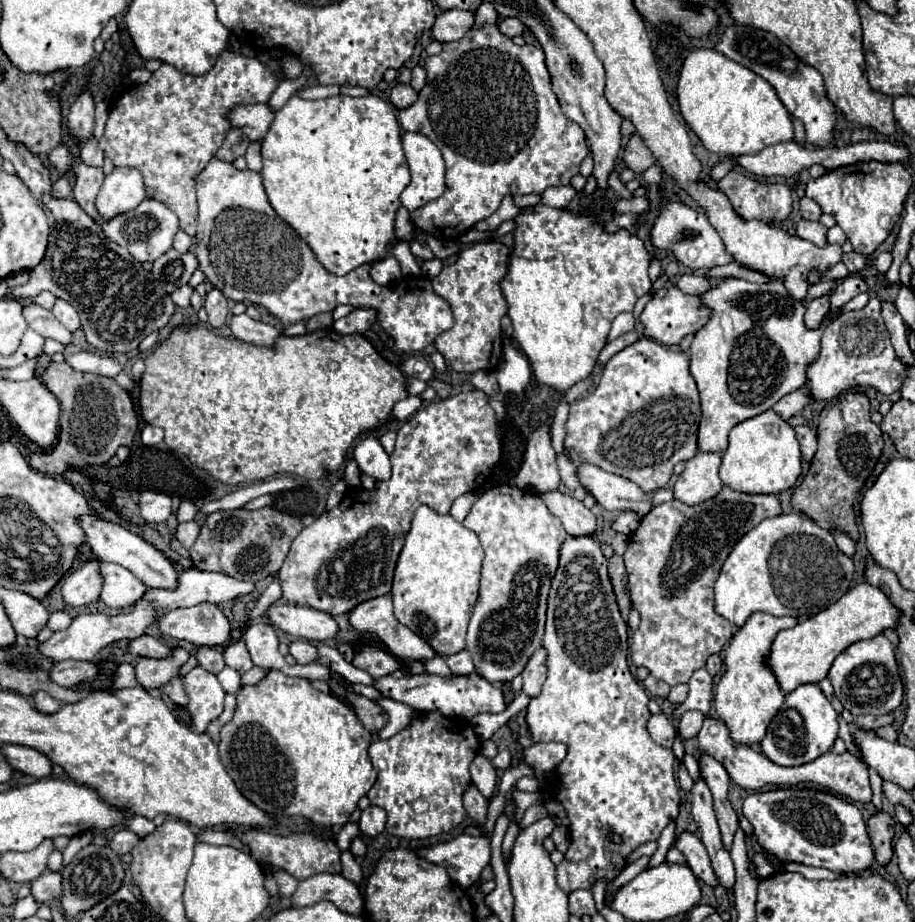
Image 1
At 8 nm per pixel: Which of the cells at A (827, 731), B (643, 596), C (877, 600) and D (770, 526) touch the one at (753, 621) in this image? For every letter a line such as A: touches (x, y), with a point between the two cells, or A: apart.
A: touches (772, 718)
B: touches (731, 638)
C: touches (768, 656)
D: touches (769, 614)

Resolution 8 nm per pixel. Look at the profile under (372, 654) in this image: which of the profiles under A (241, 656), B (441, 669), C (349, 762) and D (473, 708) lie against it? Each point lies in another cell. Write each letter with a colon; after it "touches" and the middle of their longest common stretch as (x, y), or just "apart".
A: apart
B: apart
C: apart
D: touches (383, 675)

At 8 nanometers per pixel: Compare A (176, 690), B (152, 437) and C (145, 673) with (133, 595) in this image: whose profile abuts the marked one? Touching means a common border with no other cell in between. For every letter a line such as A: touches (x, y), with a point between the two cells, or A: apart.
A: apart
B: apart
C: apart

